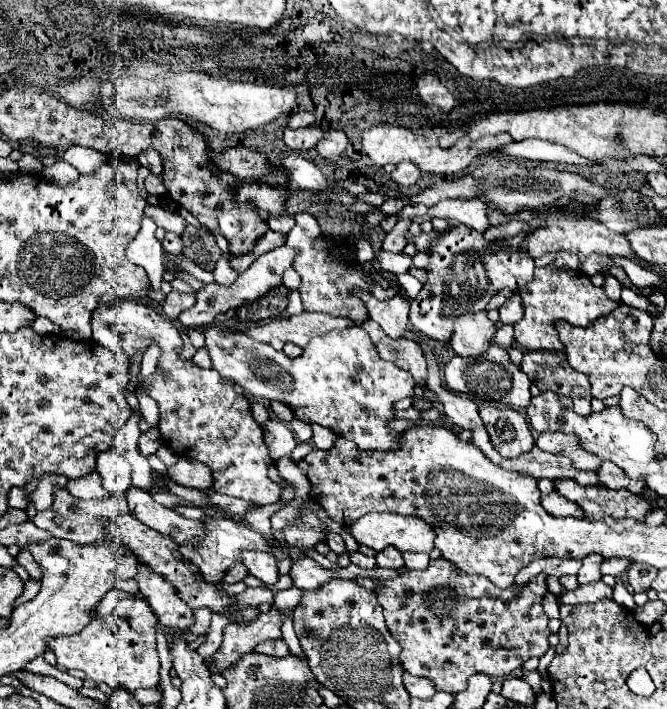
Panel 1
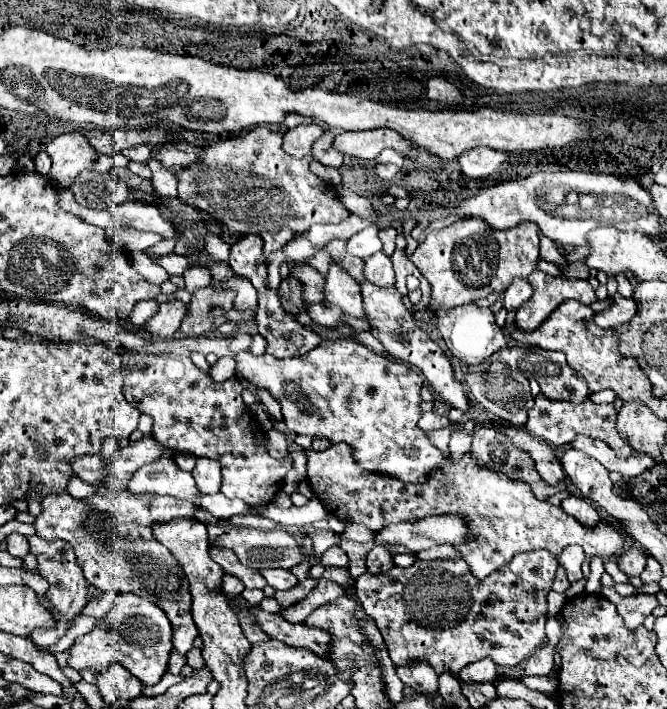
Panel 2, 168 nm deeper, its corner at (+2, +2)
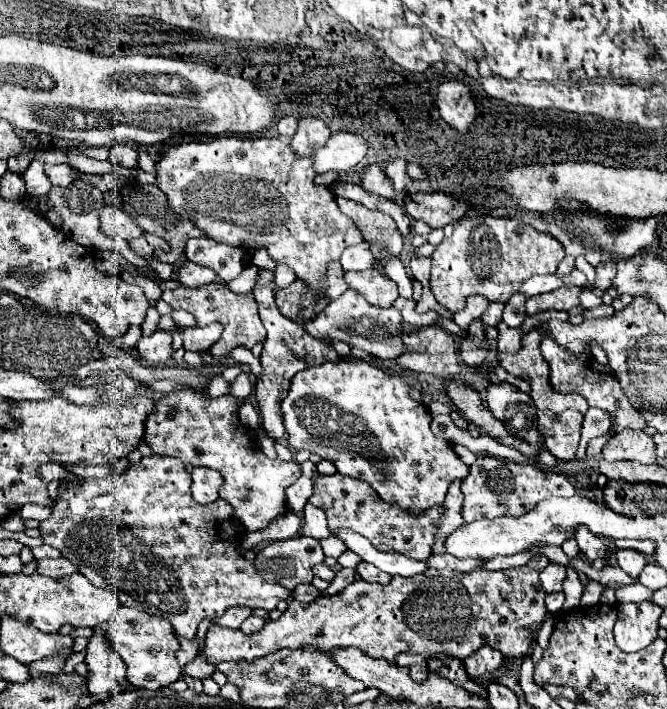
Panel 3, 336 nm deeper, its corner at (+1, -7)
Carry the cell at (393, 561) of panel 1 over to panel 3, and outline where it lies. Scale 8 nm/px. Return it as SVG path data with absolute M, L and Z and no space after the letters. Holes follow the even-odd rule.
M361 562L361 564L357 566L357 572L361 574L361 578L363 578L365 582L387 584L387 582L391 580L391 574L387 574L387 572L383 572L383 570L375 568L375 566L373 566L373 564L369 564L369 562Z

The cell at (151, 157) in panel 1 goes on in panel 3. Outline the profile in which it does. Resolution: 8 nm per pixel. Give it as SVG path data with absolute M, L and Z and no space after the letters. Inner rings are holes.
M115 144L115 146L111 146L109 160L117 166L135 168L137 166L137 150L133 146L127 146L127 144Z

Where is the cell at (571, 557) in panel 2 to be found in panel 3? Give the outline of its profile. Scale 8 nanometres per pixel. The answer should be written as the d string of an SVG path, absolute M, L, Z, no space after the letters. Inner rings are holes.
M551 562L551 564L541 572L543 590L545 590L545 592L561 592L565 578L567 578L567 568Z

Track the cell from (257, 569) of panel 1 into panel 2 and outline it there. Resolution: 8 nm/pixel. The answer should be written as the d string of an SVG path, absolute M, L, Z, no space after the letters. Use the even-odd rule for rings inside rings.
M266 569L266 573L262 573L262 577L266 579L266 583L270 585L270 587L274 587L274 589L280 589L280 591L286 591L286 589L292 589L298 581L296 581L296 577L290 573L290 571L286 571L286 569Z

